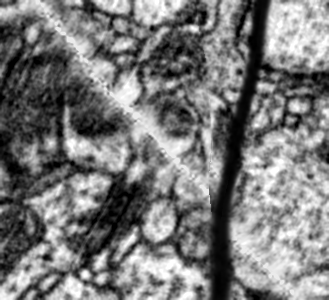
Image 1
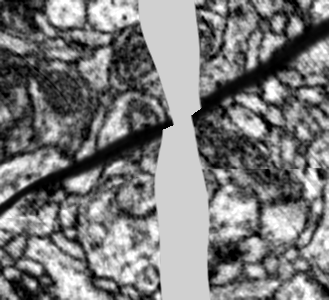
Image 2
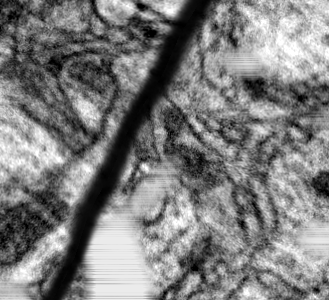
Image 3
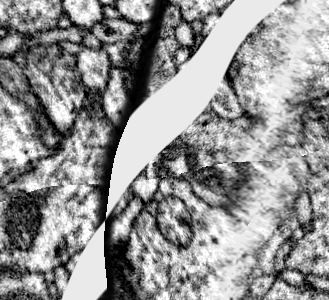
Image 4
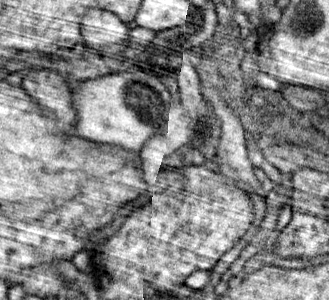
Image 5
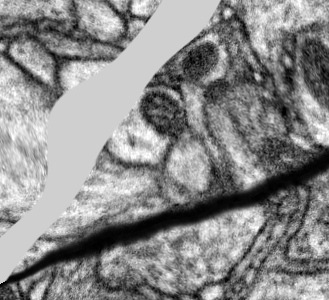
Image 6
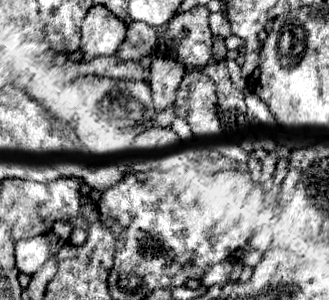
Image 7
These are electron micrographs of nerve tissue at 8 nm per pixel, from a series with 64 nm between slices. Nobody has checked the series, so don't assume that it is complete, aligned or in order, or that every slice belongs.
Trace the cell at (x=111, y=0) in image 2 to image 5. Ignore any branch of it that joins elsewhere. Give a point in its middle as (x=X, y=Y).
(x=162, y=11)

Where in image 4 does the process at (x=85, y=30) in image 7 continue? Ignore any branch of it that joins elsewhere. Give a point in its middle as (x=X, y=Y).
(x=84, y=8)

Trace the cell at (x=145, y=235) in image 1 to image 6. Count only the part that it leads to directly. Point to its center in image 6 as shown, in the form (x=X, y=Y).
(x=189, y=166)

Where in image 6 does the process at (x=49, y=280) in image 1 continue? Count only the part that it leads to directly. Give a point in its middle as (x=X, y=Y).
(x=36, y=296)

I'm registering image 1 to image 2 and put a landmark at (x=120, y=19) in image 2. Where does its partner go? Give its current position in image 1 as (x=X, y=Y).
(x=165, y=19)

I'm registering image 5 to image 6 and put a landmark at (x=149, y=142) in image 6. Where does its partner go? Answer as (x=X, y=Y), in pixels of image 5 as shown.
(x=126, y=127)

